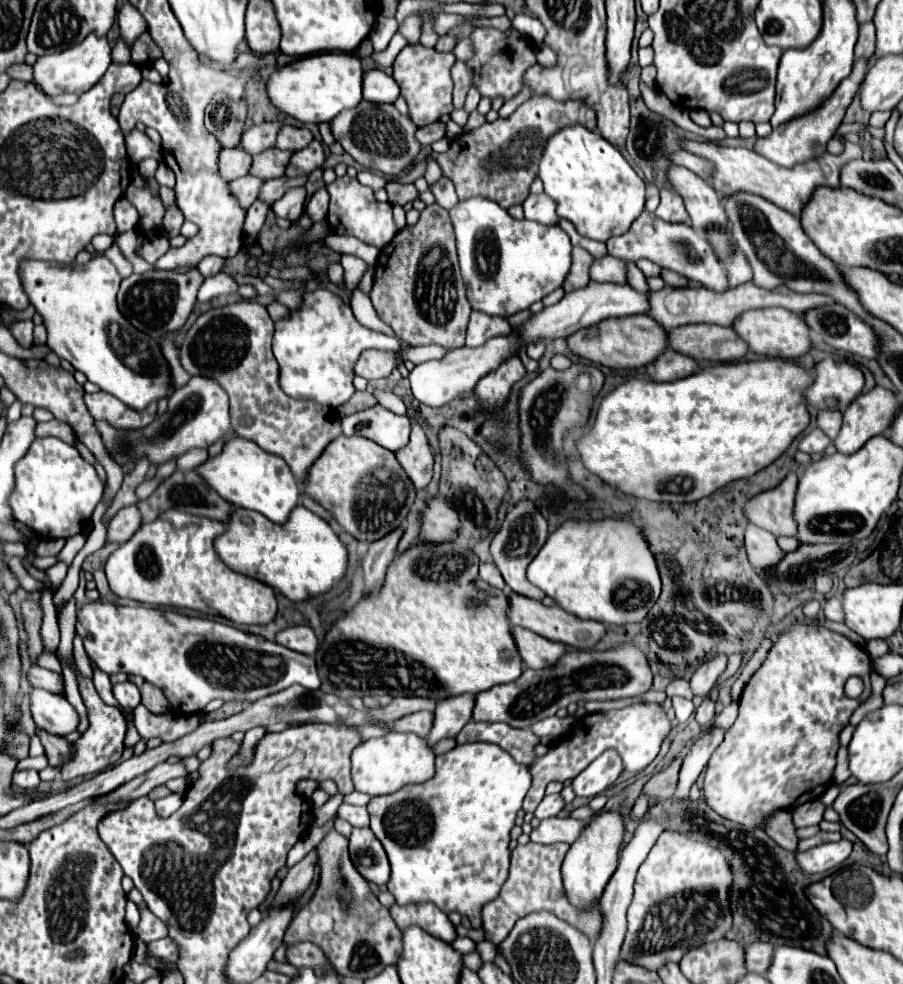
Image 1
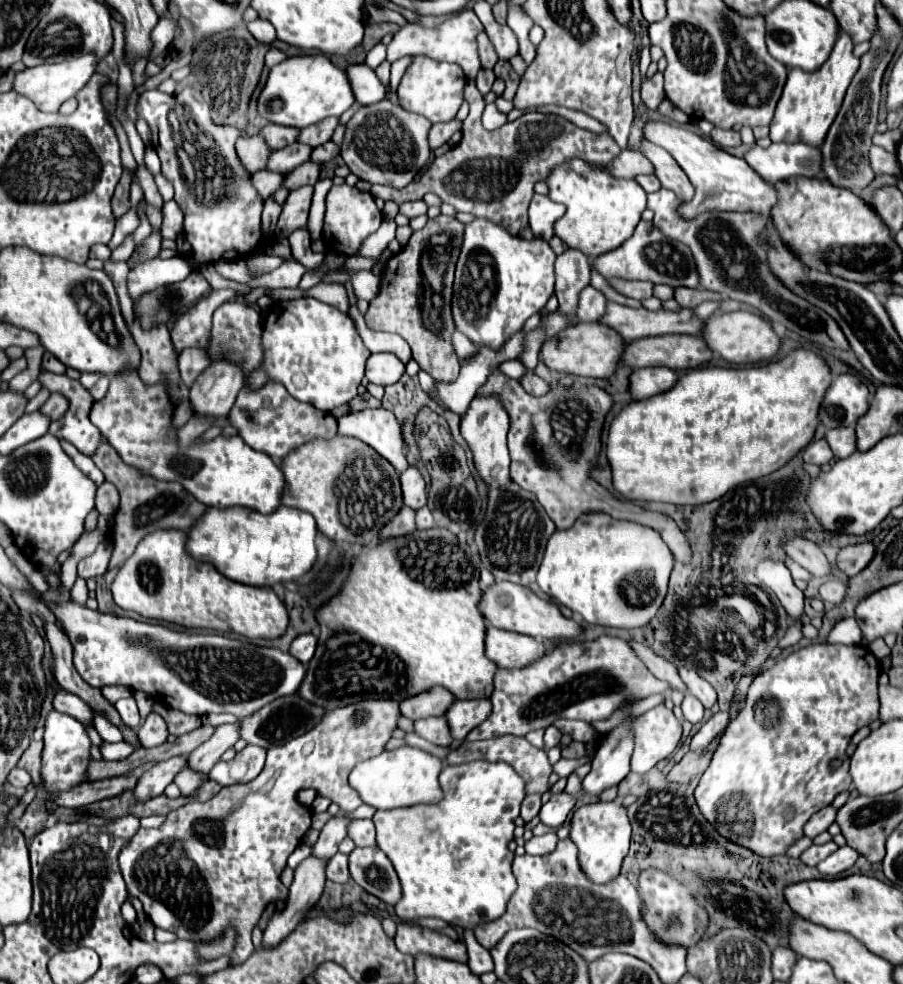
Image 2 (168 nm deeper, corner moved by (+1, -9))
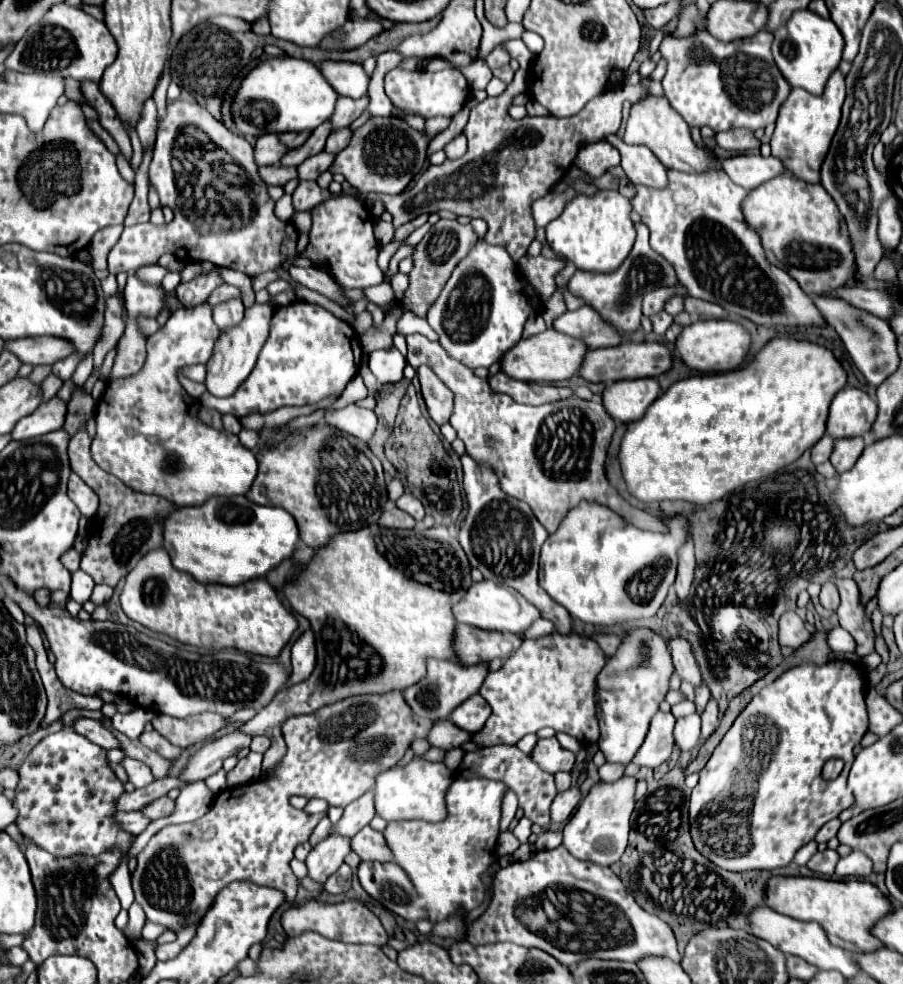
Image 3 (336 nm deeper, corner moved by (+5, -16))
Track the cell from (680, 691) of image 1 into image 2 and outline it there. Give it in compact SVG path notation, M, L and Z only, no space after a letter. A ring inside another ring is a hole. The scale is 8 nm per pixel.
M629 641L629 645L635 649L637 657L641 657L641 661L647 665L647 669L657 677L657 679L665 679L671 683L673 689L681 689L685 691L683 687L683 681L677 677L677 667L667 663L665 659L657 657L657 653L653 653L645 643L637 643L637 641Z

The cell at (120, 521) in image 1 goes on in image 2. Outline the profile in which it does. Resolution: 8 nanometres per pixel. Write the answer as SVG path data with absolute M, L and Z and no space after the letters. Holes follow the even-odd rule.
M105 539L105 541L97 547L97 551L95 551L93 555L89 555L89 557L85 557L85 559L79 561L79 565L77 565L77 575L79 575L81 579L85 579L85 581L103 575L103 573L107 571L107 565L109 565L111 549L113 549L113 547L111 547L111 541Z

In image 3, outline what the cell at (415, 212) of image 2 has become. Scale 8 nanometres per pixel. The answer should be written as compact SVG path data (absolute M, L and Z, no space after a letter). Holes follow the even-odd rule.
M421 214L421 216L417 216L415 220L411 220L411 222L403 224L403 226L399 226L397 232L395 232L395 240L403 240L403 238L407 238L415 228L419 228L421 224L425 224L427 218L429 218L429 214Z

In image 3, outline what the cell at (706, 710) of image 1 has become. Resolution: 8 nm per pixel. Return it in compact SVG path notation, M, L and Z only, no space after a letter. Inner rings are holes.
M673 638L669 644L671 656L673 656L673 666L675 674L683 680L689 682L693 688L701 686L701 676L699 676L699 666L695 664L695 658L691 656L691 648L687 640L683 638Z

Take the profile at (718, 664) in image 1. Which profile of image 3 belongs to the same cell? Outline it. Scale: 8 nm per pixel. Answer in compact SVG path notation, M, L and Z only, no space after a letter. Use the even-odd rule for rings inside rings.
M697 712L677 718L675 724L675 742L681 750L693 750L699 742L699 730L701 730L701 716Z

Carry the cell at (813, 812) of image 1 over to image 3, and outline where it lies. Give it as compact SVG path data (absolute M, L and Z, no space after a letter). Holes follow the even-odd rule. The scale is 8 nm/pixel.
M829 820L827 824L823 824L821 828L819 828L819 832L817 832L817 836L815 836L815 842L829 842L835 834L837 834L837 830L839 830L839 824L841 824L841 820Z

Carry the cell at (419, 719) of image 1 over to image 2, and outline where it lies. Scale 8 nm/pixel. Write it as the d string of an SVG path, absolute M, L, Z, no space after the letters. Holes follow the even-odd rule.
M429 717L429 719L415 721L415 733L421 735L423 739L443 745L443 747L449 747L453 741L451 729L449 729L445 717Z

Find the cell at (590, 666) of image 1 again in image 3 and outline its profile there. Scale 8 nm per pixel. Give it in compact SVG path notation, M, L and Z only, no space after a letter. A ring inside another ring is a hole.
M549 634L541 636L539 640L525 640L511 656L505 660L497 672L489 672L479 694L489 702L493 708L489 720L485 722L479 734L473 734L471 742L479 746L491 744L517 744L525 734L537 732L545 726L555 728L557 732L565 732L577 738L581 744L595 744L599 740L599 720L597 720L597 706L595 706L595 692L597 692L597 676L607 664L607 656L599 648L599 644L591 638L577 636L577 634Z

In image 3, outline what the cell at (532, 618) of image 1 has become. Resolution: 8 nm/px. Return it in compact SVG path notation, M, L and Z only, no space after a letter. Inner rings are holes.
M483 580L483 582L475 582L467 596L463 596L463 600L459 600L455 604L455 618L463 624L471 624L483 630L495 630L495 632L511 632L511 634L519 634L525 636L527 628L541 618L541 612L529 602L525 600L517 590L509 588L509 586L501 586L495 584L491 580Z

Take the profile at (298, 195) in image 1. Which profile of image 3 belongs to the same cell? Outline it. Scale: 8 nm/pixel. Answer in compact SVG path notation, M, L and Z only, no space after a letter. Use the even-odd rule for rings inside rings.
M299 182L299 186L293 192L293 208L297 212L301 210L311 210L317 204L321 204L323 200L327 200L331 194L327 190L321 190L317 186L317 182Z

